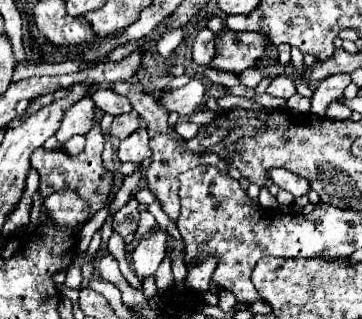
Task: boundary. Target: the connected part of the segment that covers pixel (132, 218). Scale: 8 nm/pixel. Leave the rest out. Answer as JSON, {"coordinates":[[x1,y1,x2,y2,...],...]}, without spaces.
{"coordinates":[[133,196,121,210,115,212,113,230,117,230,121,236,127,236,137,230,137,224,139,224,139,202]]}

